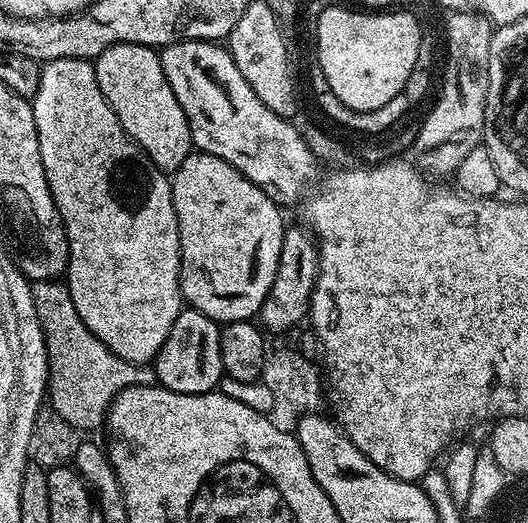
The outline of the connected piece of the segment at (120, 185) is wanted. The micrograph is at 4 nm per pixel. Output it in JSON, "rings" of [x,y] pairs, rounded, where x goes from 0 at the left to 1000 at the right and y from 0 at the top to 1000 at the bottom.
{"rings":[[[110,111],[98,119],[80,120],[74,136],[74,166],[66,185],[57,189],[63,229],[70,237],[70,268],[78,275],[78,314],[85,314],[85,344],[97,361],[100,382],[108,390],[108,405],[119,423],[127,446],[127,522],[123,545],[136,566],[138,583],[159,614],[161,627],[197,654],[229,688],[244,688],[258,696],[292,694],[305,658],[313,658],[313,642],[328,627],[328,612],[335,612],[341,593],[348,591],[347,562],[339,554],[339,438],[335,436],[335,405],[328,405],[328,375],[324,373],[324,340],[307,325],[299,325],[282,306],[282,298],[259,272],[229,245],[214,207],[199,191],[191,168],[184,161],[178,124],[163,111]]]}

